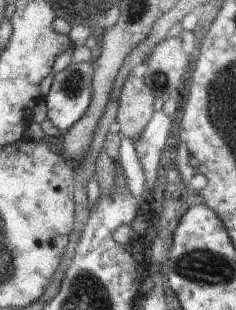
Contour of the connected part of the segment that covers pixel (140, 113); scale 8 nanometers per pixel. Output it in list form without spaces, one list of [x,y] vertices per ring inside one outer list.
[[[128,75],[123,82],[115,129],[130,140],[135,139],[150,122],[154,114],[155,98],[142,78]]]

